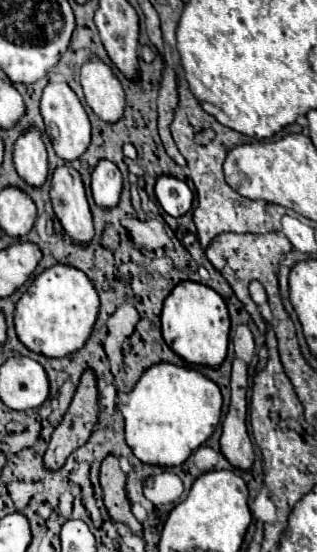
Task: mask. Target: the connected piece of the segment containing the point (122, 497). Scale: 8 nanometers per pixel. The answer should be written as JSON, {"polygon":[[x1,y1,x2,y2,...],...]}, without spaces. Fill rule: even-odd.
{"polygon":[[107,457,101,465,101,487,103,487,103,499,105,507,113,521,121,521,127,527,131,527,133,533,143,533,141,523,131,513,127,495,125,495,125,473,119,469,117,457]]}

